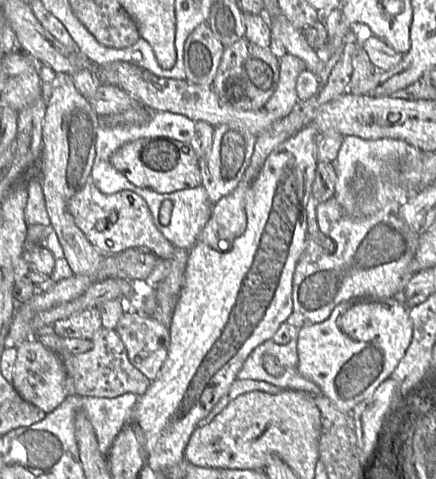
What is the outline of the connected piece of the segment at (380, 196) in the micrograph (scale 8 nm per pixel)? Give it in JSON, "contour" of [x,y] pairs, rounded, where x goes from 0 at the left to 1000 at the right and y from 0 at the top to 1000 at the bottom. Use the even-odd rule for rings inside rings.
{"contour":[[[817,284],[787,286],[773,330],[764,338],[771,361],[766,415],[805,455],[839,455],[883,443],[911,447],[917,428],[938,411],[929,390],[885,374],[885,342],[927,334],[954,309],[924,292],[876,288],[839,292]]]}

